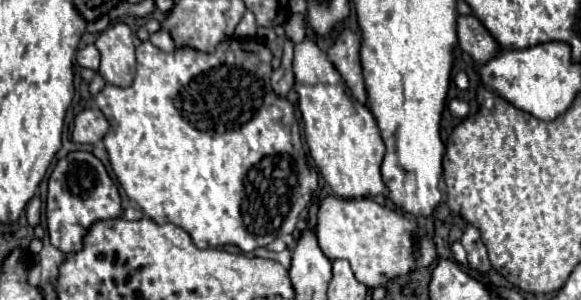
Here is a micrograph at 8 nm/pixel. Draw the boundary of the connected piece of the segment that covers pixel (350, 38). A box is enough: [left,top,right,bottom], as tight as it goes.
[327,29,367,105]

